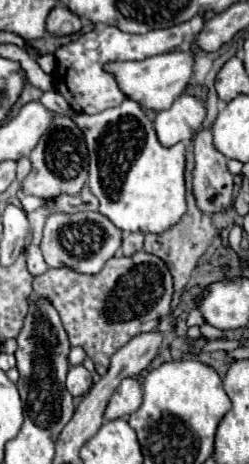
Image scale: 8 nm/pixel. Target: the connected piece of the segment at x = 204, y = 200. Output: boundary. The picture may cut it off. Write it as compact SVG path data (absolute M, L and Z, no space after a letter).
M201 130L195 138L195 168L193 168L193 194L199 210L205 214L225 212L233 206L233 176L227 170L227 158L213 146L211 130Z

